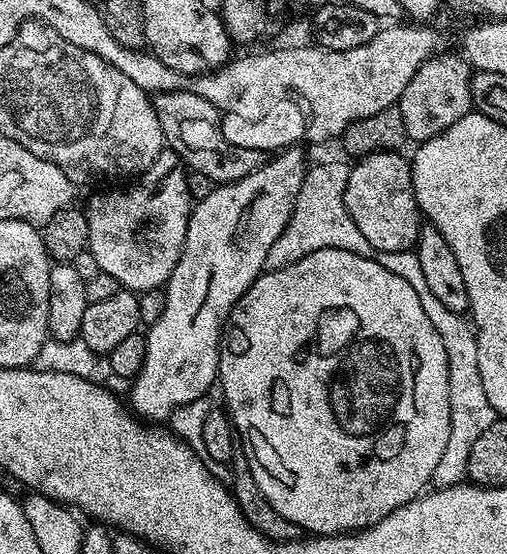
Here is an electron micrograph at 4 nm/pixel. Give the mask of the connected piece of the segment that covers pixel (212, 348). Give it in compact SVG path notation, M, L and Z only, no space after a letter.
M287 149L282 152L278 157L268 158L257 170L249 173L245 177L241 177L232 183L224 183L216 186L214 191L205 197L204 200L196 202L191 209L191 216L189 217L189 225L185 233L185 241L183 248L177 252L177 258L174 260L171 274L167 276L165 290L167 296L165 297L165 313L161 313L161 317L156 323L150 324L146 328L145 338L147 344L145 345L145 365L141 365L139 374L135 376L131 387L131 403L129 399L129 407L132 412L140 420L146 421L151 425L159 425L174 413L178 407L187 407L190 403L195 403L207 390L212 386L216 386L219 378L219 342L223 340L223 328L227 326L227 321L231 317L231 311L234 307L239 306L239 299L249 289L249 285L253 285L253 281L264 272L263 266L265 265L265 257L269 257L269 248L273 246L273 241L277 241L277 237L281 235L285 229L285 225L289 221L289 217L295 208L295 197L299 194L303 178L308 169L308 164L303 163L303 155L299 149Z

